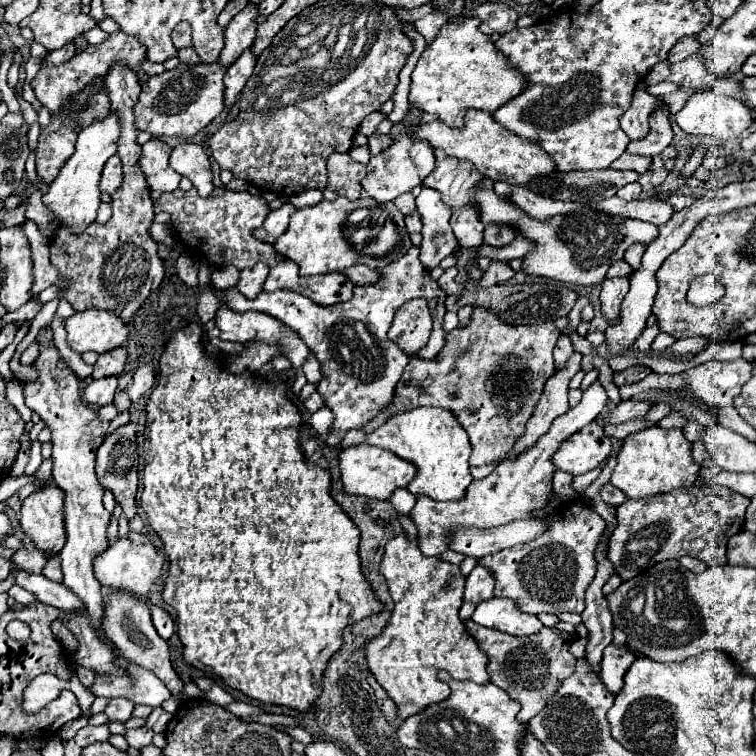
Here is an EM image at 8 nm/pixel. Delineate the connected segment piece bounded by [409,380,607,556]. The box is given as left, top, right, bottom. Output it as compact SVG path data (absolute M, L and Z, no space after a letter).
M593 382L585 392L581 402L575 408L569 408L565 414L561 414L557 420L553 420L551 428L547 434L543 434L537 444L521 454L521 458L509 460L509 462L501 462L493 474L489 474L483 480L473 480L469 490L467 490L467 498L461 502L437 502L425 496L417 498L417 504L413 506L413 510L409 512L409 518L415 522L417 530L419 530L419 548L425 556L439 556L441 552L447 550L449 544L449 536L447 532L453 526L479 526L479 528L493 528L493 526L503 526L509 524L513 520L521 520L527 518L533 510L543 508L549 498L553 496L553 472L557 470L551 462L557 446L561 446L561 442L565 438L569 438L573 432L577 432L579 428L591 424L597 414L603 410L607 402L607 392L603 390L603 386L597 382Z

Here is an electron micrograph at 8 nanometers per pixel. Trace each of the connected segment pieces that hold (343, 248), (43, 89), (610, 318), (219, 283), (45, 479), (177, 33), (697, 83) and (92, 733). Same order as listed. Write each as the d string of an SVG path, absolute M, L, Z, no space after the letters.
M341 196L335 202L321 200L315 206L297 210L291 216L289 228L285 230L285 234L281 234L277 238L277 242L273 244L275 252L285 256L287 260L293 260L295 264L299 264L299 274L301 276L315 276L315 274L325 274L325 272L343 272L345 268L349 268L353 264L367 264L375 270L383 268L389 262L391 256L385 256L385 258L363 256L363 254L353 250L353 246L349 244L349 240L343 234L343 224L355 208L359 208L359 202L349 202L347 198Z
M115 32L109 34L107 40L103 40L97 46L87 46L83 52L75 54L69 62L61 64L61 66L49 66L49 68L41 68L35 78L31 80L31 88L35 90L37 100L43 100L43 106L53 114L59 116L63 106L69 104L71 96L83 92L87 86L93 86L93 82L97 78L101 78L105 82L105 76L109 74L109 70L119 64L125 66L129 70L133 70L139 78L139 84L145 84L149 80L149 76L141 70L141 64L145 62L145 46L139 42L137 36L129 36L125 32Z
M611 278L603 282L599 300L601 300L601 314L605 316L607 324L619 322L619 310L625 294L629 292L629 280L627 278Z
M233 265L216 267L211 275L211 284L220 290L235 288L239 280L239 272Z
M49 458L49 460L43 460L43 464L41 464L39 470L35 472L35 480L37 480L39 486L47 486L47 484L51 482L51 466L53 466L51 458Z
M181 22L177 24L177 28L173 30L173 44L177 50L185 48L185 46L193 46L193 40L191 40L191 26L189 22Z
M697 54L689 56L683 62L671 64L671 76L667 76L669 82L677 84L679 88L693 88L693 90L703 90L713 84L713 74L701 66L701 58Z
M103 724L103 726L85 726L85 728L81 728L79 732L77 732L77 736L75 736L75 742L79 744L79 746L89 746L89 744L93 744L93 742L107 742L107 738L111 736L111 732L109 732L109 728L107 728L107 724Z

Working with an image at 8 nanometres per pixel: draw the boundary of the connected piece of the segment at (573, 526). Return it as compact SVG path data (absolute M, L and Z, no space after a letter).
M583 500L563 504L549 526L535 540L505 548L495 554L487 554L479 560L493 578L495 598L513 600L521 612L527 614L559 614L559 612L577 612L585 610L585 588L593 580L597 562L593 552L597 548L597 538L605 530L605 520Z

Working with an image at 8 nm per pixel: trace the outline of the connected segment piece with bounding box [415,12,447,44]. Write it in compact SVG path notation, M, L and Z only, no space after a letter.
M431 12L431 14L423 16L423 18L419 18L419 20L415 22L415 28L417 28L417 32L425 38L425 42L429 44L431 40L435 40L439 28L441 28L445 22L447 22L447 16L445 16L443 12Z

